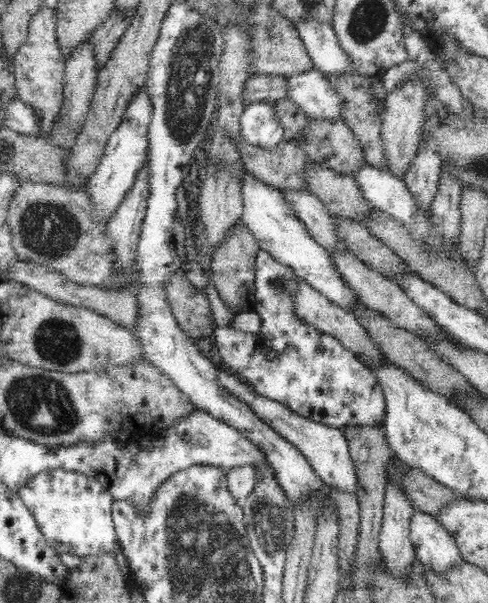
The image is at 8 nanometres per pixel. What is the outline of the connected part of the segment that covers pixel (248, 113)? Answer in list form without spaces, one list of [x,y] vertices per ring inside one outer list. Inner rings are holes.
[[[271,102],[249,104],[240,119],[242,137],[257,148],[273,149],[284,141],[284,129]]]

